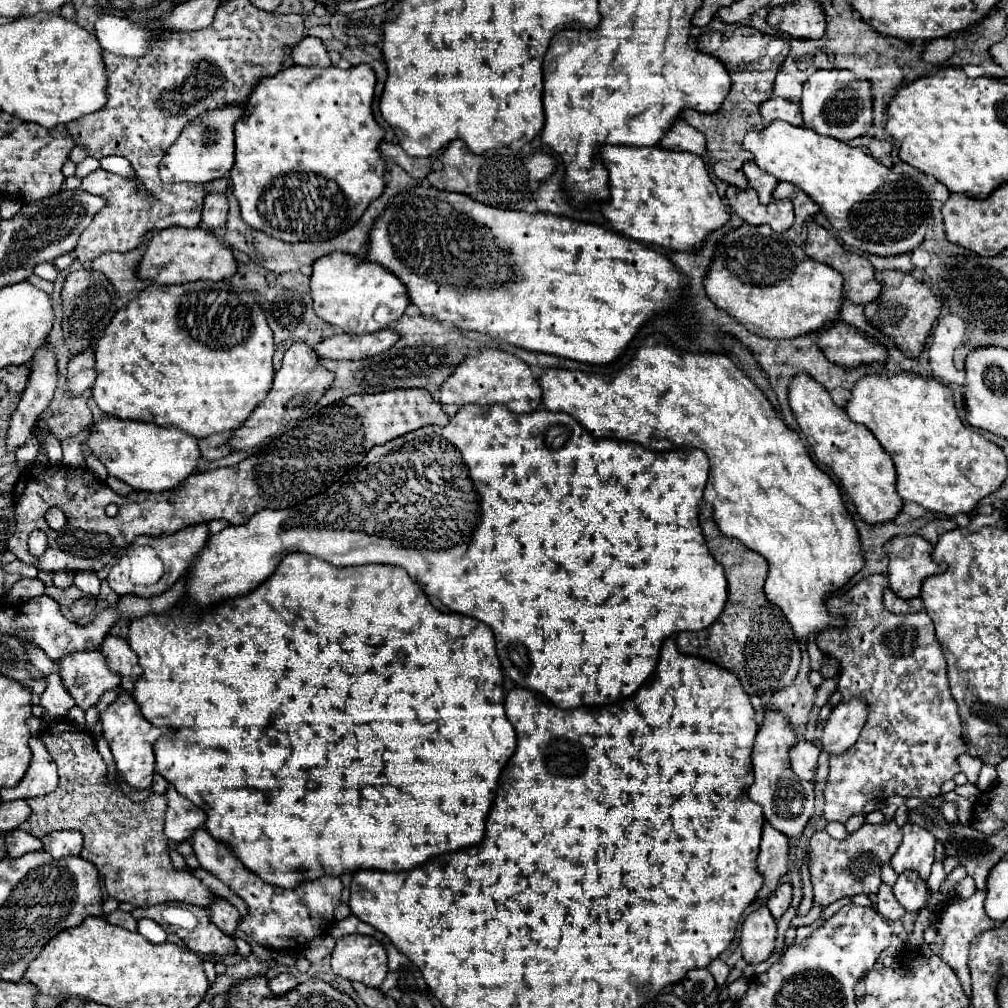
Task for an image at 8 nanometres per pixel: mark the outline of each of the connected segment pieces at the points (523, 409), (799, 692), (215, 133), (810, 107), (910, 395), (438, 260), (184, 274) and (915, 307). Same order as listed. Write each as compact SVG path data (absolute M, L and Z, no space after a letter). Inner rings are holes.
M479 349L477 355L465 355L465 359L453 369L453 373L443 381L439 389L441 405L505 405L513 413L531 413L541 403L541 387L533 377L529 365L525 365L519 357L499 351L499 349Z
M703 507L699 515L699 525L703 529L711 555L725 569L727 583L729 583L727 585L729 599L723 613L707 629L699 633L685 633L685 631L677 633L677 639L675 639L677 647L685 655L701 657L705 661L717 663L727 671L737 673L747 695L759 695L763 699L771 695L765 701L765 705L769 705L771 711L785 715L793 725L793 705L809 705L811 709L815 699L815 687L807 681L810 662L806 650L801 653L799 639L795 637L793 627L785 619L783 611L773 603L769 603L763 593L763 583L767 577L767 561L759 553L747 549L741 541L721 535L719 527L711 519L709 507ZM793 659L797 659L800 665L800 671L798 674L795 671L795 675L793 675Z
M223 107L223 111L209 111L201 119L193 119L179 135L177 143L169 147L165 157L159 163L159 175L163 183L209 183L223 177L235 159L233 145L233 125L241 117L241 107Z
M817 71L809 77L803 85L801 95L801 113L803 113L803 127L813 129L821 135L829 135L843 143L861 137L871 127L871 91L869 81L855 77L849 71Z
M899 371L895 375L865 375L853 385L845 413L853 421L865 425L893 459L899 497L903 501L919 503L927 511L945 513L949 517L969 513L979 499L999 489L1007 477L1007 461L1001 447L961 423L953 401L953 391L937 379L925 379L911 371Z
M421 185L405 189L403 193L399 193L391 199L391 203L385 207L381 217L375 219L373 229L369 231L367 245L369 245L367 261L393 271L393 275L397 275L397 279L401 279L401 283L407 287L409 301L419 307L421 315L425 315L429 319L437 319L441 323L443 321L451 323L459 329L473 329L473 331L485 333L493 339L511 343L511 345L527 349L527 351L551 353L551 355L559 355L559 357L567 357L567 359L575 359L575 361L583 361L583 363L593 363L593 365L605 365L605 363L611 363L613 359L617 359L625 351L629 341L635 337L637 329L647 319L651 319L655 313L671 311L673 307L679 307L677 301L685 289L685 277L677 269L673 269L673 265L661 251L657 251L649 245L643 245L639 241L633 241L629 237L623 237L619 233L611 233L599 225L583 223L583 221L575 221L575 219L559 217L559 215L551 215L551 213L547 215L547 213L497 209L497 207L479 203L463 193L439 191L433 187L421 187Z
M171 227L155 231L147 243L145 255L137 265L137 277L157 281L157 285L179 285L185 281L221 281L237 271L231 249L203 227Z
M885 271L879 275L881 281L881 295L865 305L865 317L867 321L879 329L883 335L891 337L895 341L895 345L903 351L903 355L907 357L919 357L919 353L923 351L929 331L937 319L937 315L941 313L941 303L939 299L933 295L933 291L919 279L915 279L909 273L901 273L901 271Z

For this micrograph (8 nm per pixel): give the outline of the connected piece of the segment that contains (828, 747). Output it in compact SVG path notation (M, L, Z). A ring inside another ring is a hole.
M853 699L839 703L823 725L823 751L829 755L843 755L857 741L861 725L865 725L865 719L865 701Z

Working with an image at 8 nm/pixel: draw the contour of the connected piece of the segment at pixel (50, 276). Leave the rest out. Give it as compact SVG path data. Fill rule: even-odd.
M39 263L37 269L33 269L35 275L39 275L41 279L47 279L47 281L55 281L57 279L57 269L53 267L53 263Z

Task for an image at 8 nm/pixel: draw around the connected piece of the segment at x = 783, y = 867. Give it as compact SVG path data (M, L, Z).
M765 823L763 827L763 839L761 839L761 851L757 857L757 871L763 877L763 887L757 893L755 903L767 899L779 885L783 873L789 869L789 839L781 835L781 831L769 827Z

